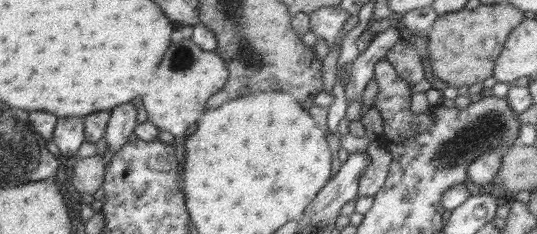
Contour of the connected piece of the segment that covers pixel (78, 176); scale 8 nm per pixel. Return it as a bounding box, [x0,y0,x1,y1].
[71,157,106,195]

